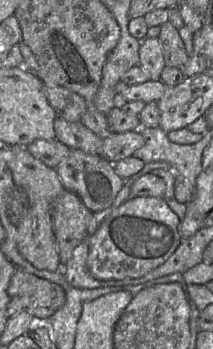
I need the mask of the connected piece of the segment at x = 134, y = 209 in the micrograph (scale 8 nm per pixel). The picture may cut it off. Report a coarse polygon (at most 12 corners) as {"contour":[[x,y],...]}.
{"contour":[[131,197],[90,239],[98,280],[145,276],[178,247],[161,197]]}

